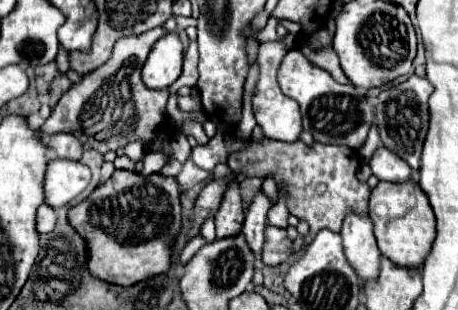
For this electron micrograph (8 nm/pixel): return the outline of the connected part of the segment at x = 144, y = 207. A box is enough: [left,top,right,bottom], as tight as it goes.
[68,170,180,286]

